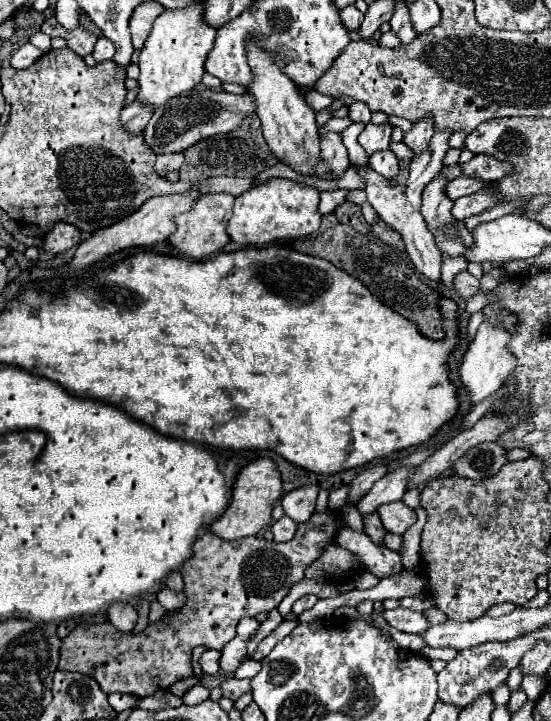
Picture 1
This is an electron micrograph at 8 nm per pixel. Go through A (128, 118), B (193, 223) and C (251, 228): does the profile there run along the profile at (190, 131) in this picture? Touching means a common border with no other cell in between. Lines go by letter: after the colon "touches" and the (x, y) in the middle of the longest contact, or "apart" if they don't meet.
A: touches (148, 121)
B: apart
C: apart

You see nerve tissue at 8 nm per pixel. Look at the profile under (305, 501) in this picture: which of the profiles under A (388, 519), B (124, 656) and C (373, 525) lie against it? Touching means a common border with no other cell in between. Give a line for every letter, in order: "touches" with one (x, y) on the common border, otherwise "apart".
A: apart
B: touches (306, 520)
C: apart

